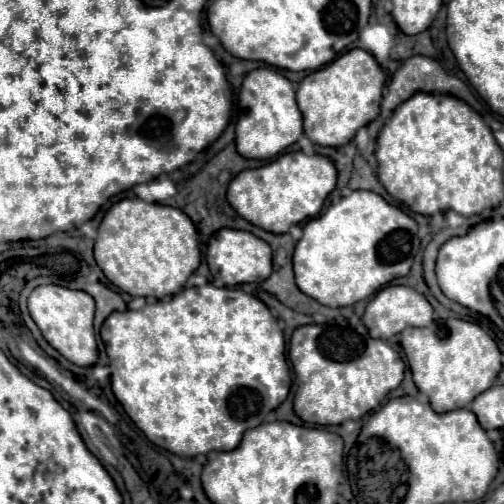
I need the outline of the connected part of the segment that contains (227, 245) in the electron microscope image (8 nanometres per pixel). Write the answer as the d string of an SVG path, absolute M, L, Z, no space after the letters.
M222 228L218 230L206 250L208 268L214 276L214 280L222 286L236 286L236 284L248 284L248 282L264 282L272 274L272 248L252 232L244 230L232 230Z

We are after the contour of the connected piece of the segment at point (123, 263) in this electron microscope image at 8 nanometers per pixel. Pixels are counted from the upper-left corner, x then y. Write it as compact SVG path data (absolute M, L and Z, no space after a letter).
M124 198L108 210L100 224L94 258L106 278L130 296L164 298L176 294L200 264L198 230L178 208Z

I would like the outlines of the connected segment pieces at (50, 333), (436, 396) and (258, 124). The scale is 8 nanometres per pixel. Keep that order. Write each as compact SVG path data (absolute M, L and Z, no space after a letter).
M48 284L38 286L28 298L28 310L42 336L52 348L56 348L66 360L76 366L94 366L98 360L98 346L92 328L94 320L94 298L80 290L70 290L64 286Z
M448 318L424 328L406 328L400 338L414 384L424 396L428 396L430 406L438 414L466 408L474 396L494 384L498 372L502 370L502 354L496 342L478 324L468 320Z
M256 68L246 74L238 96L238 122L236 122L236 148L246 158L270 160L282 150L292 146L302 134L302 114L298 110L294 88L274 68Z

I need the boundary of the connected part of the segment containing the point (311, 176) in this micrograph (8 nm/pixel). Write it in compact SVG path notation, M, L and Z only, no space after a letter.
M286 152L286 154L280 154L276 160L268 162L266 166L260 166L260 168L254 168L254 170L242 170L230 182L226 198L232 204L232 208L242 218L252 222L254 226L260 226L260 228L264 228L268 232L274 232L274 234L284 234L284 232L288 232L288 228L292 224L300 224L306 218L314 218L320 212L324 200L336 188L336 178L338 178L338 170L336 170L336 164L334 164L332 158L322 156L322 154L308 156L304 152Z

